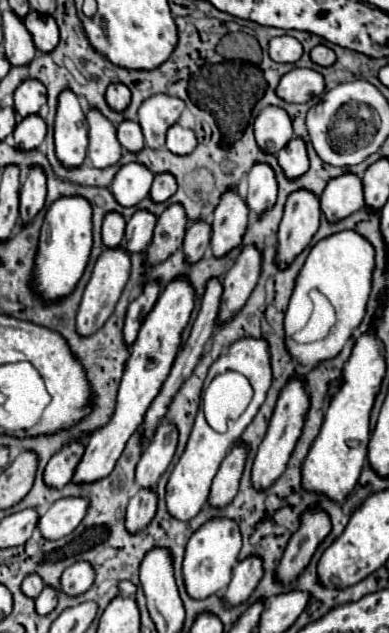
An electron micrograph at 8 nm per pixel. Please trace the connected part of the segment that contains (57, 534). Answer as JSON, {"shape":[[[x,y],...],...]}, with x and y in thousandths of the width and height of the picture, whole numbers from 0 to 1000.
{"shape":[[[180,785],[180,788],[149,788],[103,820],[98,820],[98,839],[113,852],[144,855],[185,842],[206,823],[216,820],[216,810],[226,804],[226,788],[216,785]]]}

